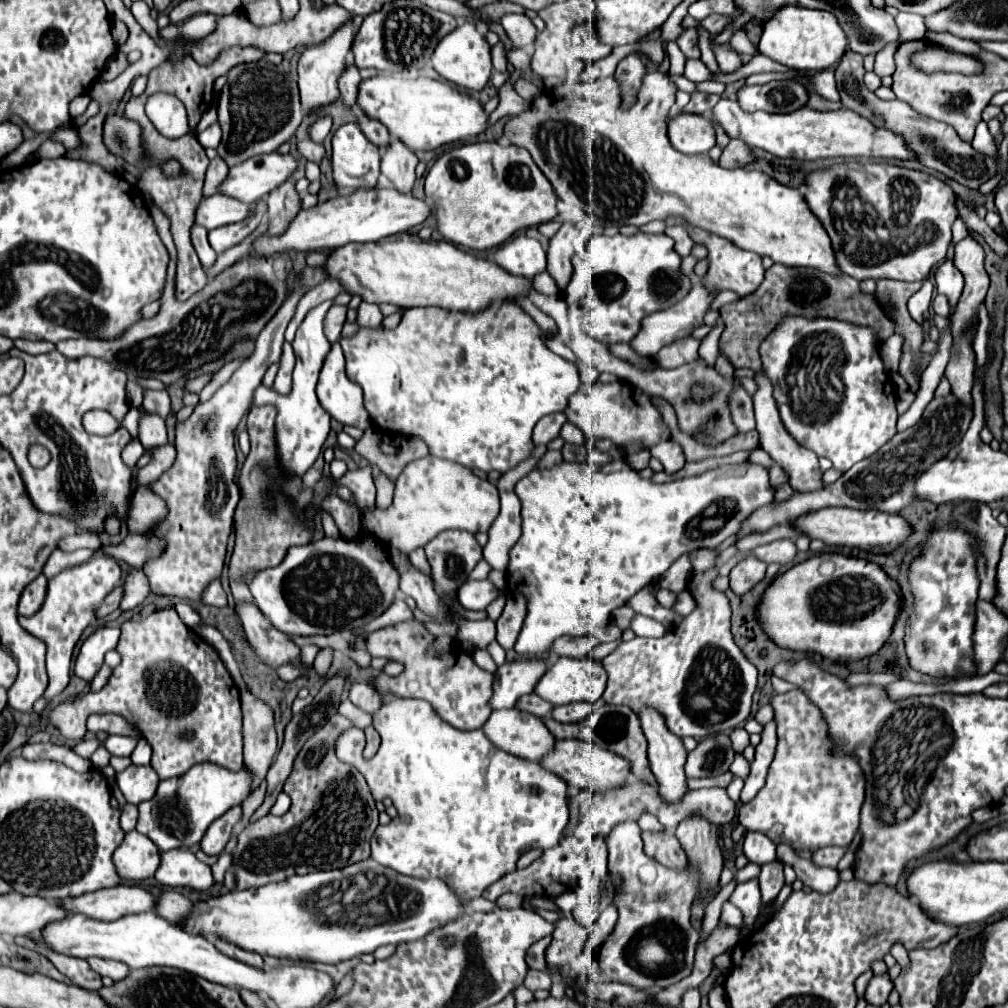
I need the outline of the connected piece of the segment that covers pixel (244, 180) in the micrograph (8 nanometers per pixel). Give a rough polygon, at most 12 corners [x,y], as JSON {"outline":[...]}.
{"outline":[[263,154],[229,170],[221,192],[243,202],[269,196],[299,168],[293,154]]}

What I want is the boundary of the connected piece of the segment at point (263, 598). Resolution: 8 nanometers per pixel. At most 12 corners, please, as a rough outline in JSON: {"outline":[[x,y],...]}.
{"outline":[[315,540],[257,572],[271,624],[333,634],[399,590],[385,546]]}

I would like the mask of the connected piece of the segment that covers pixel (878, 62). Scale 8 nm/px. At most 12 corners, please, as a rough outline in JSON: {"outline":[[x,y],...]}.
{"outline":[[883,48],[875,56],[874,72],[879,77],[895,72],[895,48]]}

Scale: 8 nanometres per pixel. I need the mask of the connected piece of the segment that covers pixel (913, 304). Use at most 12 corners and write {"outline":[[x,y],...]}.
{"outline":[[933,284],[923,288],[909,298],[909,314],[923,324],[923,312],[931,306]]}

